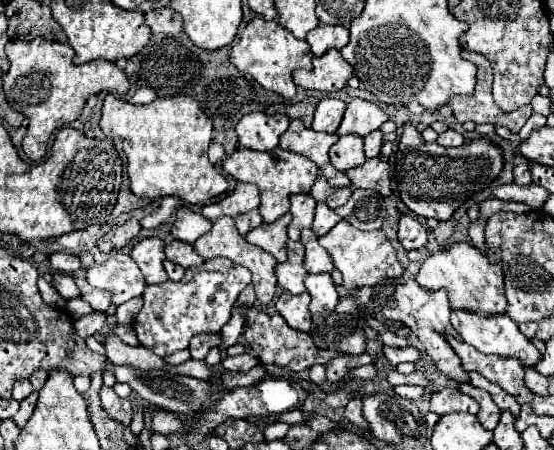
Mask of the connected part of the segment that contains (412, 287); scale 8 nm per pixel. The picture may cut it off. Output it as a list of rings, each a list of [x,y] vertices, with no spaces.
[[[408,280],[406,284],[400,284],[396,286],[394,290],[394,296],[390,300],[390,306],[384,306],[382,308],[382,314],[384,318],[388,320],[398,320],[402,322],[404,326],[408,326],[416,336],[418,340],[424,344],[424,350],[426,354],[430,356],[430,360],[438,366],[438,370],[458,382],[458,384],[466,384],[470,382],[470,376],[460,368],[460,358],[458,354],[452,350],[452,346],[446,342],[446,334],[452,336],[452,338],[460,338],[458,332],[452,328],[450,324],[450,302],[448,302],[448,294],[446,290],[436,290],[436,292],[430,292],[430,290],[422,290],[414,280]]]

